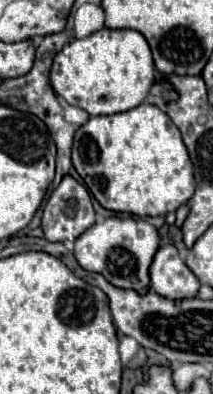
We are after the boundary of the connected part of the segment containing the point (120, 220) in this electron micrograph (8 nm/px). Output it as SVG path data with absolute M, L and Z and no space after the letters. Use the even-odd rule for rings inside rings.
M110 216L104 222L90 226L82 236L76 238L74 256L84 270L106 276L110 284L118 288L138 288L138 292L146 292L150 286L148 268L158 246L158 230L146 220L136 216Z

